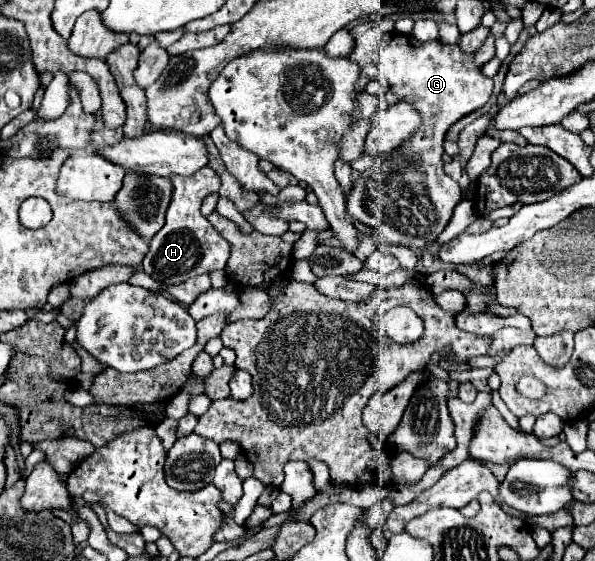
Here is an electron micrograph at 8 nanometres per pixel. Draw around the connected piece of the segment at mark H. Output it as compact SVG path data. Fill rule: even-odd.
M202 167L198 173L190 177L174 175L170 179L174 185L174 193L170 207L166 211L166 223L152 237L148 253L142 261L142 269L158 283L178 285L196 275L222 269L230 257L230 243L222 239L218 231L208 223L208 219L200 213L200 205L204 197L220 189L220 177L216 175L216 171L212 171L210 167Z

